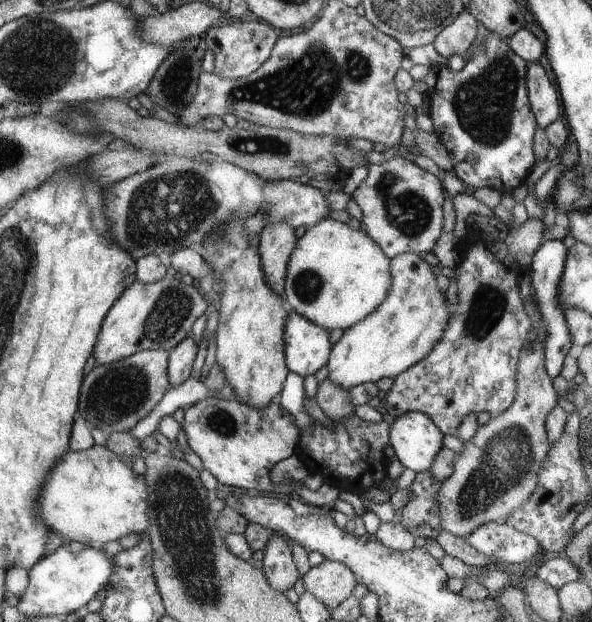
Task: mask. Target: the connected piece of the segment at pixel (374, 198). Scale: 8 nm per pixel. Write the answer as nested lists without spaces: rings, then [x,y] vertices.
[[[401,156],[380,165],[367,165],[367,178],[351,198],[363,213],[361,231],[366,233],[392,260],[399,254],[424,255],[432,251],[443,233],[443,201],[447,195],[442,180]]]

